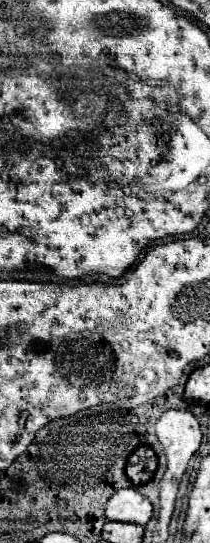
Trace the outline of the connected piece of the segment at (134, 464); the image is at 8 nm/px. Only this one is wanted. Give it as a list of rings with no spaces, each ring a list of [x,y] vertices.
[[[141,445],[127,459],[125,475],[135,487],[139,487],[139,485],[145,485],[153,477],[155,469],[157,469],[157,457],[155,457],[153,449],[147,445]]]

